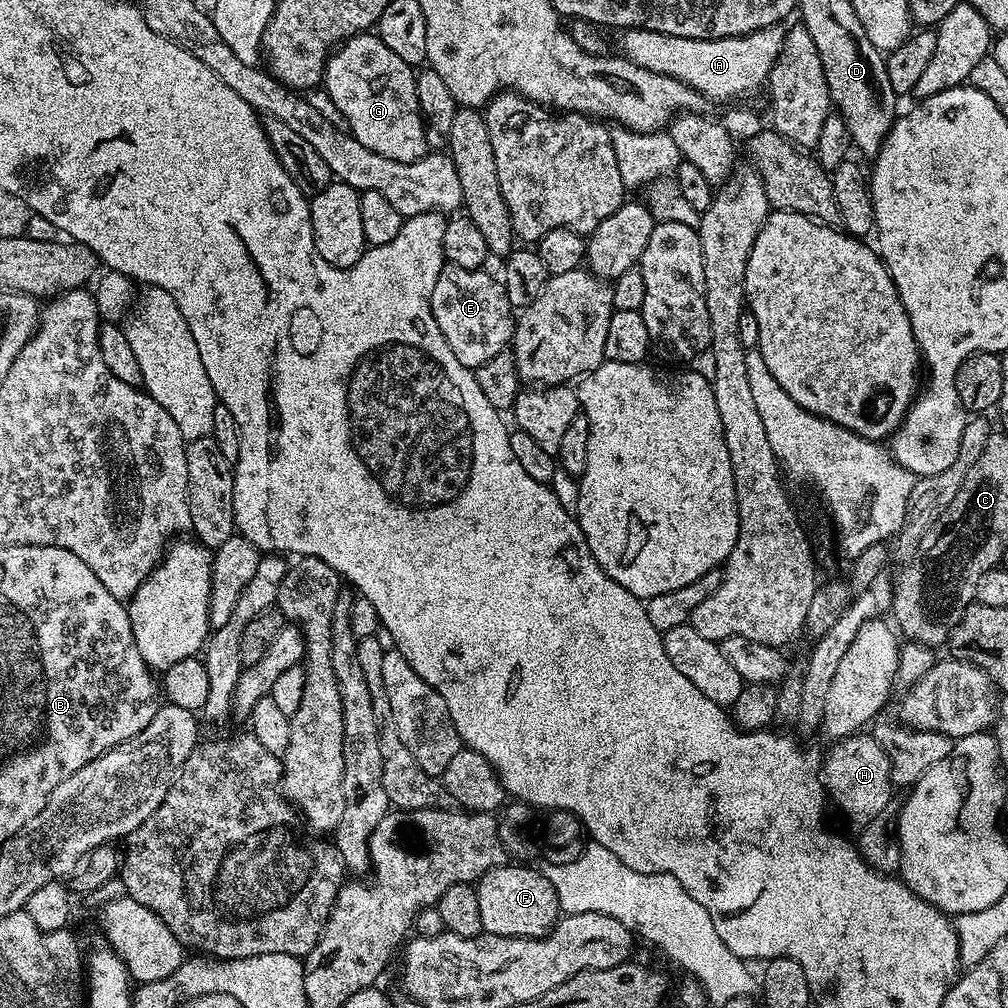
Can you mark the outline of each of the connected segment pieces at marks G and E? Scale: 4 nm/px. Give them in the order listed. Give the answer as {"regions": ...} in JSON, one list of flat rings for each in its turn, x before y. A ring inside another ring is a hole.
{"regions":[[[379,35,350,36,339,45,338,51,329,59,328,67,324,70,322,88,344,116,347,131,358,142,362,142,366,150,374,150,374,154,382,154,398,162,414,162,429,155,428,134,416,93,416,72,413,65,402,62,402,58,398,58,398,54,394,54,394,50,390,50,390,46,386,46]],[[445,263,438,274,438,282,434,282,432,313,438,322,438,330,442,330,450,350,454,350,454,358,473,370,482,366,482,362,490,362,494,354,505,351,516,331,517,317,503,283,497,277,495,280,488,270,466,270]]]}

